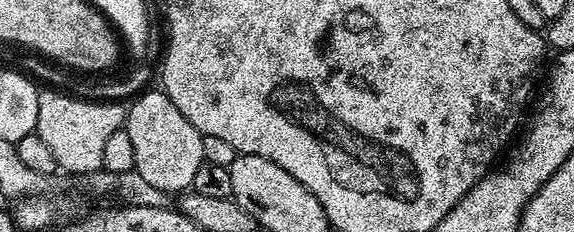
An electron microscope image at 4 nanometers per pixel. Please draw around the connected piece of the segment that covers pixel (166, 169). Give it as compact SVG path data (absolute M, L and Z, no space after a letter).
M147 90L136 95L127 108L125 127L133 142L137 174L141 174L145 181L158 190L170 194L179 194L190 189L193 174L197 174L197 166L204 162L204 135L195 129L189 118L185 118L185 114L181 114L181 110L177 110L177 106L173 106L166 92Z

